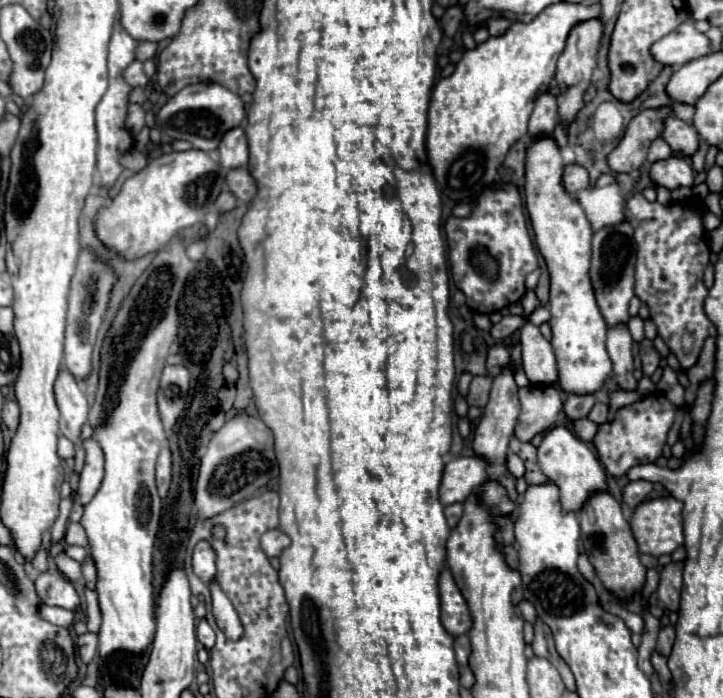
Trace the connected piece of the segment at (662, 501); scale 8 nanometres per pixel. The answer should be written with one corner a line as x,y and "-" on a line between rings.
657,497
643,501
633,517
631,529
639,553
665,555
683,545
683,505
675,497

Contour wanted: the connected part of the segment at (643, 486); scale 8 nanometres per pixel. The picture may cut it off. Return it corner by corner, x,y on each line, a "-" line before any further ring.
631,481
625,485
623,489
623,501
629,507
637,507
637,503
641,503
653,489
653,483
649,481

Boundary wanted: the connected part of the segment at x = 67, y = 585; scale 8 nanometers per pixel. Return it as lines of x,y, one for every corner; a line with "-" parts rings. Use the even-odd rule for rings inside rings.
43,571
35,579
37,595
45,605
55,605
63,609
77,609
79,607
79,595
71,581
59,573
59,571

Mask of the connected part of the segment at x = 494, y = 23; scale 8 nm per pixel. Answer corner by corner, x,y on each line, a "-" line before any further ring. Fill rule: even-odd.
489,17
487,19
489,35
501,35
509,25
511,25
511,21
507,17

